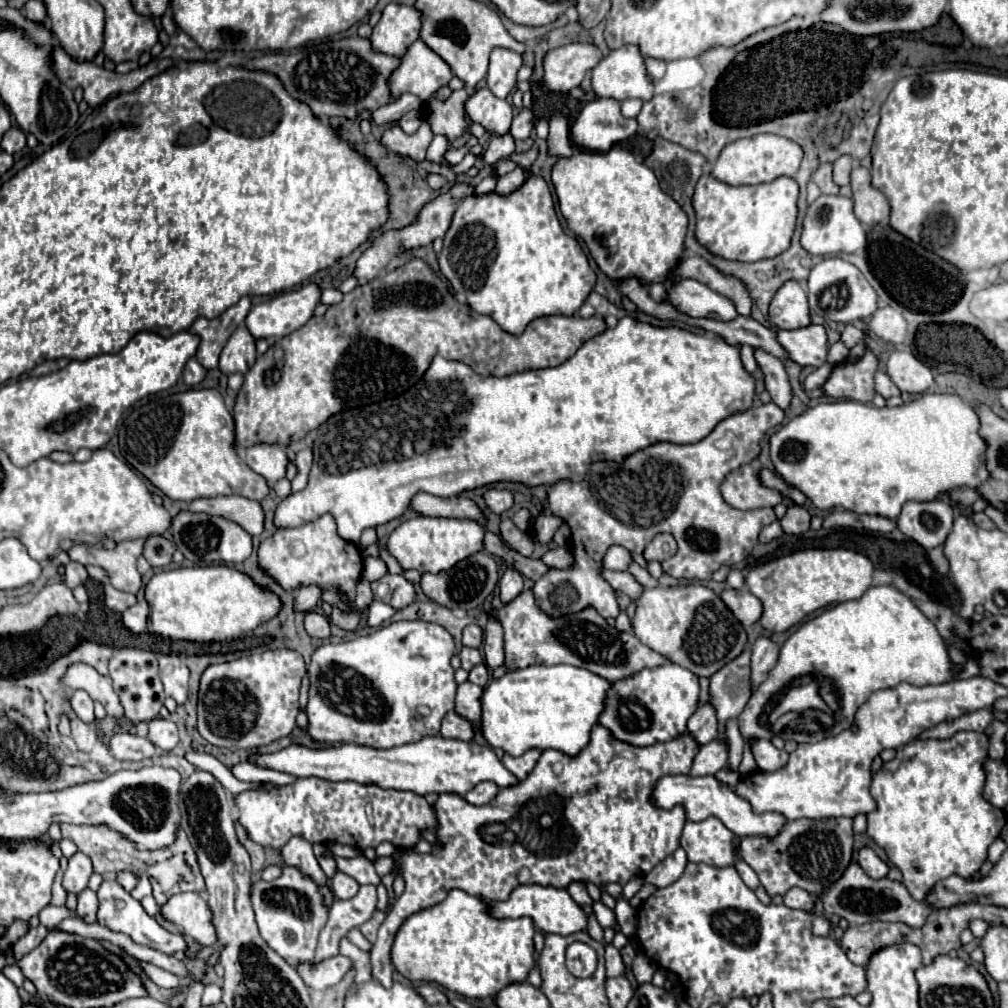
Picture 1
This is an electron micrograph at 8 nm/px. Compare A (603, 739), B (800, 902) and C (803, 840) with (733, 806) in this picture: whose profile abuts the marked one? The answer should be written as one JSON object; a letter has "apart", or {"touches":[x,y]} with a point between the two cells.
{"A":{"touches":[674,806]},"B":"apart","C":{"touches":[763,835]}}

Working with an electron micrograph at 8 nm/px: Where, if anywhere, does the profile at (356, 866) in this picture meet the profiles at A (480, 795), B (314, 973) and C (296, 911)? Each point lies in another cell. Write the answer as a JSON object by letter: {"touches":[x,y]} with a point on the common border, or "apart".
{"A":"apart","B":"apart","C":"apart"}

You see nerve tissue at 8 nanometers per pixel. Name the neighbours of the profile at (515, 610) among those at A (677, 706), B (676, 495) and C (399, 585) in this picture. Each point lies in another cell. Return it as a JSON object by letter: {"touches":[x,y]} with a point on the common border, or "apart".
{"A":{"touches":[639,670]},"B":{"touches":[545,611]},"C":"apart"}

